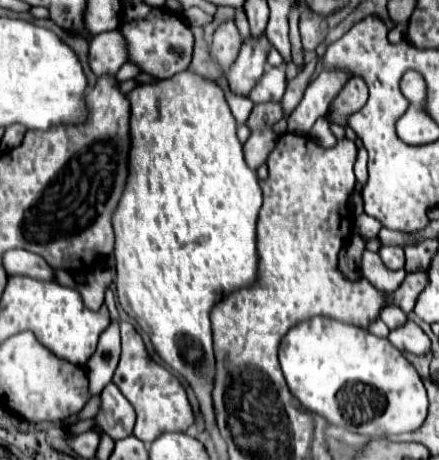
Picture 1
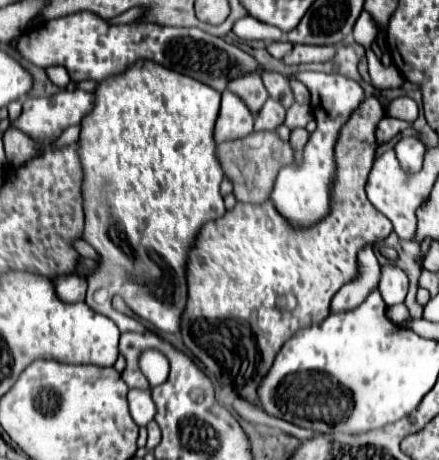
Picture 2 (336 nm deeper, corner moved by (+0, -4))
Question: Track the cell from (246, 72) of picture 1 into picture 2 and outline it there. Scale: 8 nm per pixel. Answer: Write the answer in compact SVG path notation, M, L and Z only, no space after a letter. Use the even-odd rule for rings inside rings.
M228 89L222 93L222 107L218 121L214 125L214 139L216 143L242 139L252 133L254 117L248 111L248 107Z

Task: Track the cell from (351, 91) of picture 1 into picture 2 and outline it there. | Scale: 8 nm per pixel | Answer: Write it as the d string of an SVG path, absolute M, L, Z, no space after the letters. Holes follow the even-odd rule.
M254 131L244 139L226 141L216 147L216 155L224 169L224 175L234 183L234 195L236 195L236 201L240 201L240 203L264 203L270 197L278 171L284 165L294 161L294 151L292 151L290 143L284 143L274 131ZM242 159L248 159L256 167L256 171L244 173L238 165L238 161L242 161Z

